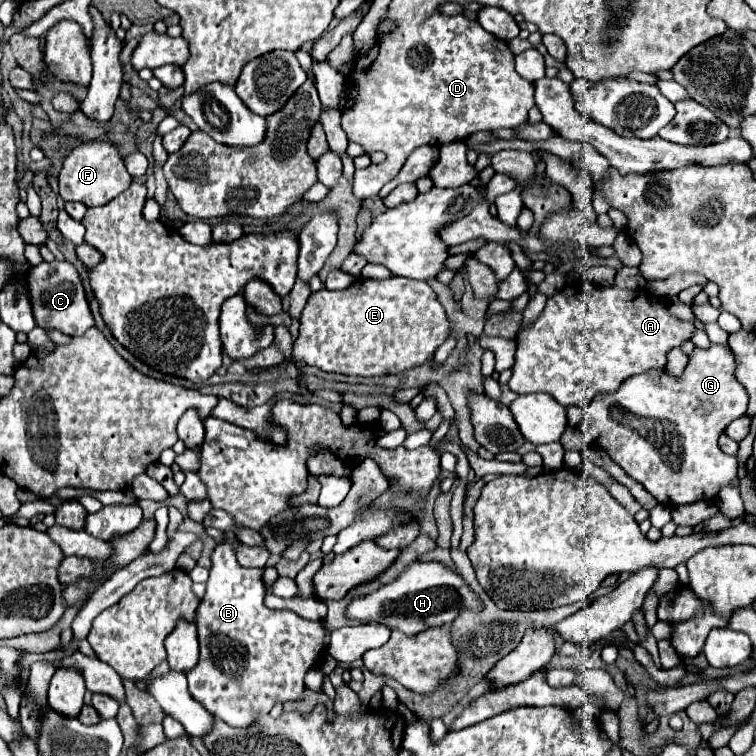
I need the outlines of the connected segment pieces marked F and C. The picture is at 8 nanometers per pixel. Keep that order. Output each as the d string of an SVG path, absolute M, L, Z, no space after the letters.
M62 135L62 143L64 145L60 151L64 151L64 161L58 175L58 183L60 197L64 201L82 201L88 207L106 205L122 191L126 191L126 187L132 183L132 177L124 165L124 157L120 155L120 147L114 141L90 141Z
M58 261L56 267L30 267L30 295L36 323L42 329L50 327L66 335L84 335L84 331L94 325L82 277L70 261Z

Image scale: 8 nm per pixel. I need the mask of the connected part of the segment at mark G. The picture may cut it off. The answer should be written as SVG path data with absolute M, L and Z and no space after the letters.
M712 343L708 349L694 347L680 377L670 375L666 369L648 369L646 373L632 375L622 381L620 389L614 393L598 393L586 407L578 429L592 445L606 451L614 463L642 483L658 503L686 505L696 501L712 501L722 485L736 479L738 471L736 457L722 453L718 447L718 437L722 431L748 409L748 391L736 379L734 371L736 357L728 345Z

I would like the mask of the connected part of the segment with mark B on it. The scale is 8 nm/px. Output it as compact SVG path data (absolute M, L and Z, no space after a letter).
M224 531L224 541L216 543L212 551L210 579L206 595L198 605L196 623L200 639L200 659L194 669L186 673L188 691L194 701L204 709L224 719L232 727L246 727L256 713L268 713L276 701L302 699L304 675L322 657L322 623L302 619L292 611L274 611L264 605L264 569L242 567L236 559L236 547L240 539L234 531Z

